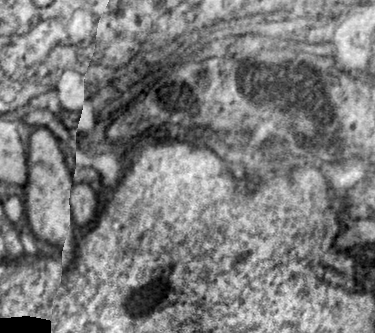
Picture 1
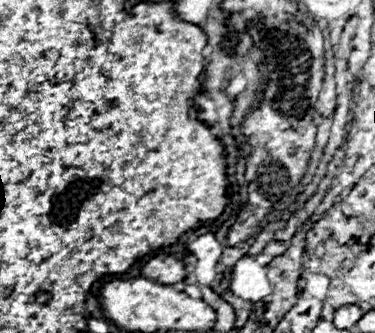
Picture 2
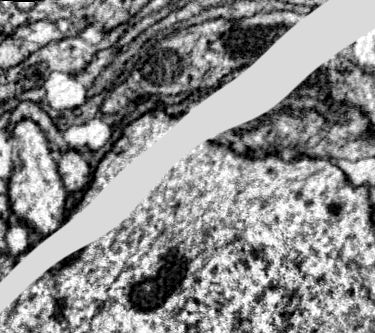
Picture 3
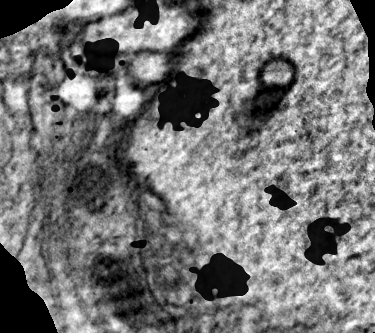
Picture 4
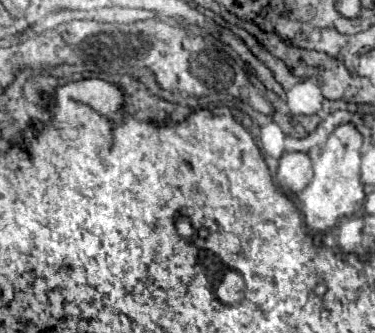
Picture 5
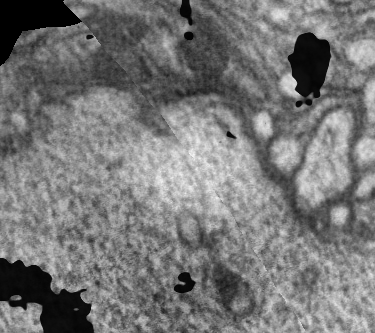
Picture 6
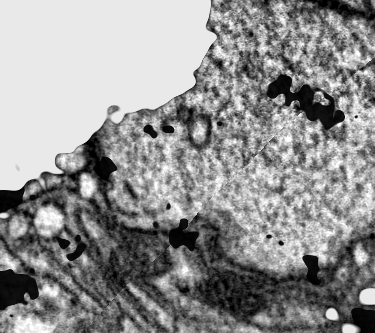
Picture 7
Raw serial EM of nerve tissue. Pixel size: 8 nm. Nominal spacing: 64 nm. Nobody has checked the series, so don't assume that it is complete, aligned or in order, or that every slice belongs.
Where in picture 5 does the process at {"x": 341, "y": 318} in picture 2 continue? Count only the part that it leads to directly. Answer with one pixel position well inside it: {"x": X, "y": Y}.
{"x": 347, "y": 3}

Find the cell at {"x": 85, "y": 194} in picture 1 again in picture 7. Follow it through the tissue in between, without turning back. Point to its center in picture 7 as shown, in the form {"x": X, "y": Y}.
{"x": 70, "y": 158}

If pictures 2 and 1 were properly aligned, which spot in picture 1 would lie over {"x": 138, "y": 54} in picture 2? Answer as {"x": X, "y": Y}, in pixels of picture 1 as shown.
{"x": 295, "y": 230}

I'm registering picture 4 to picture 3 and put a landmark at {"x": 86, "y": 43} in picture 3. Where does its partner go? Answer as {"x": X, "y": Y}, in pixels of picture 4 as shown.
{"x": 45, "y": 134}

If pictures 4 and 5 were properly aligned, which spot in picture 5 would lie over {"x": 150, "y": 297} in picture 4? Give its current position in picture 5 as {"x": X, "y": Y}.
{"x": 87, "y": 76}

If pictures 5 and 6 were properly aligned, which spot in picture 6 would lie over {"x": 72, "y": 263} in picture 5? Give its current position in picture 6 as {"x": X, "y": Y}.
{"x": 83, "y": 276}

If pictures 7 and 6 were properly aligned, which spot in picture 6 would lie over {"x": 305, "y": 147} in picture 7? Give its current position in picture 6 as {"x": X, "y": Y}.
{"x": 94, "y": 213}

